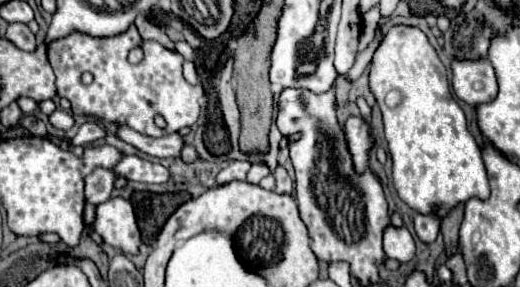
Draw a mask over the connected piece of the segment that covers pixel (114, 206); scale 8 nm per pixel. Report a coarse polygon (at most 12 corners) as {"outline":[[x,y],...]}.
{"outline":[[115,197],[97,207],[93,229],[107,245],[139,255],[133,205]]}

